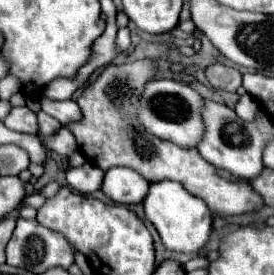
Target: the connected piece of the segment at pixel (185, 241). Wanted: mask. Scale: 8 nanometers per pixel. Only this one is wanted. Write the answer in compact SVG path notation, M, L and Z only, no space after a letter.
M175 181L151 183L149 193L143 199L143 209L145 209L145 217L153 223L157 233L163 237L163 245L167 249L181 251L181 253L197 253L203 249L203 245L209 239L211 213L207 205L199 197L187 193L183 185Z

